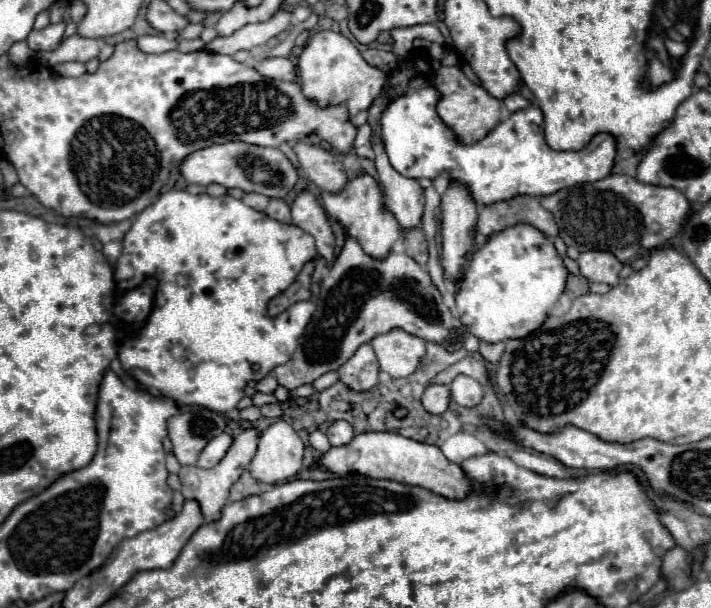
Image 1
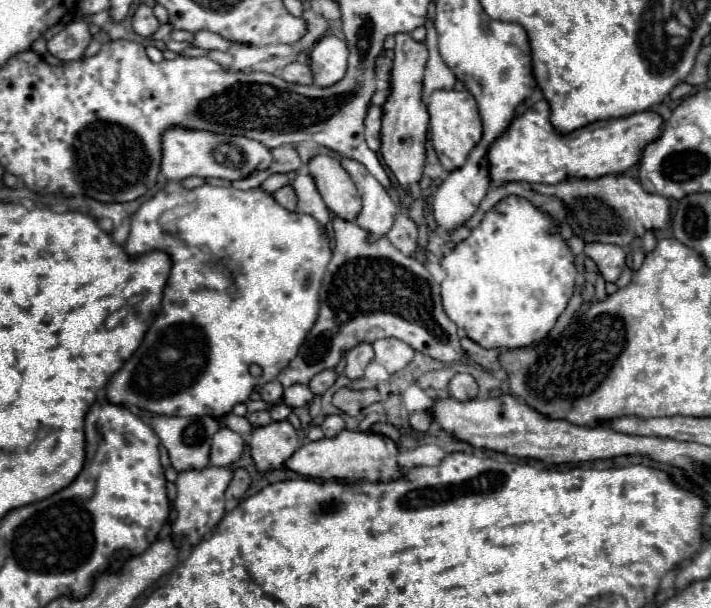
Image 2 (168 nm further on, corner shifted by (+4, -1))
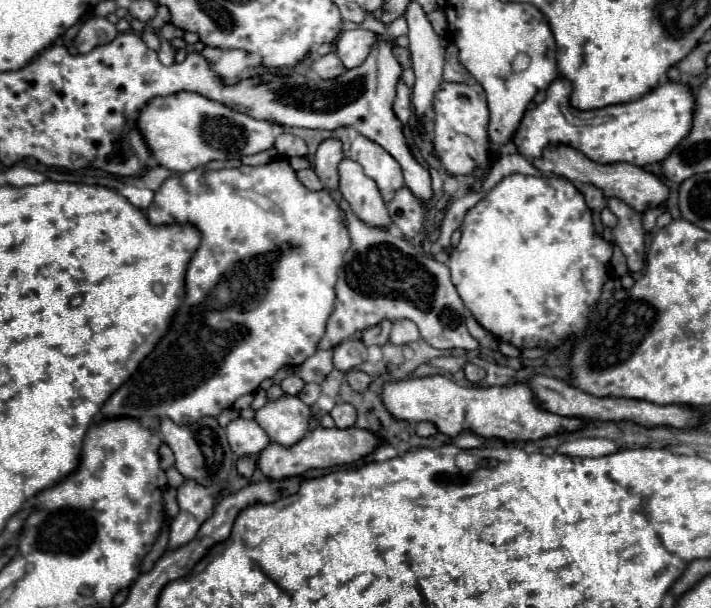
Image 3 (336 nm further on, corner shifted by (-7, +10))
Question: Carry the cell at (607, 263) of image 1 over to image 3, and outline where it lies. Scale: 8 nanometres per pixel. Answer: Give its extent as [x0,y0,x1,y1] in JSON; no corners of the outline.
[607,200,645,272]

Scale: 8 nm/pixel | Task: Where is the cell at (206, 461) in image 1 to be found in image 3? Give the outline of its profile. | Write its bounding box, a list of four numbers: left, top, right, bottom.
[227,418,269,456]

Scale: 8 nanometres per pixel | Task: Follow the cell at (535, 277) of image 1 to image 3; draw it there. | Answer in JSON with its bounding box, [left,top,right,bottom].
[449,174,611,348]

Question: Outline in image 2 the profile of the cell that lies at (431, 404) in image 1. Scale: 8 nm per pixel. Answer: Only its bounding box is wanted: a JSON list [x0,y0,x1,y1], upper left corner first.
[410,411,432,433]

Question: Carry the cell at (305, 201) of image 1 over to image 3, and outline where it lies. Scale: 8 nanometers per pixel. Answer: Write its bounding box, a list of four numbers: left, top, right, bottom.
[313,140,343,192]

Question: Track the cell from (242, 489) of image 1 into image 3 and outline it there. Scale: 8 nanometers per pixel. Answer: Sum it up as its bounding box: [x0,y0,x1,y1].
[237,456,257,478]

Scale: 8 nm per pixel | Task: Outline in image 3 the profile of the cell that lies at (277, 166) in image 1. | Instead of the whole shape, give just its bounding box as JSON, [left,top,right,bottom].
[139,92,275,172]

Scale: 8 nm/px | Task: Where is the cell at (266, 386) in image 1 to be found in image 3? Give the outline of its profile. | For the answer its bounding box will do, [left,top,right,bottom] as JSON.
[281,374,305,396]

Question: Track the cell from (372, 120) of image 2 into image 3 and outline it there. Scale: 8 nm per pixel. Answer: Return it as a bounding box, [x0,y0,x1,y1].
[393,82,411,126]

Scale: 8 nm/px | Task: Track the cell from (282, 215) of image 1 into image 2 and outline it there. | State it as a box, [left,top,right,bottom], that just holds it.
[274,185,296,211]

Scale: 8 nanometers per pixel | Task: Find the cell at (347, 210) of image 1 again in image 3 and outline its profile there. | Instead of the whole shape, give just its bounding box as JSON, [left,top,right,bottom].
[349,136,403,202]

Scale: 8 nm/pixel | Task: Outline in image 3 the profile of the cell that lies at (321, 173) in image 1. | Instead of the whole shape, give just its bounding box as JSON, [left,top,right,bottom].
[339,158,391,226]

